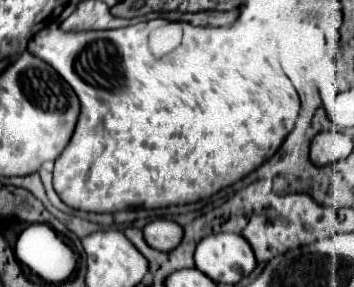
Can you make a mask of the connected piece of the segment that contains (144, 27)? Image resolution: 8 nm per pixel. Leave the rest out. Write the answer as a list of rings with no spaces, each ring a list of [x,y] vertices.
[[[160,19],[110,31],[66,33],[50,23],[30,39],[28,51],[62,73],[82,105],[76,131],[54,165],[54,189],[72,209],[116,213],[208,199],[268,161],[294,127],[300,99],[280,67],[276,41],[260,25],[238,21],[232,27],[196,27],[182,23],[182,43],[160,59],[148,47],[148,33],[156,27]]]

